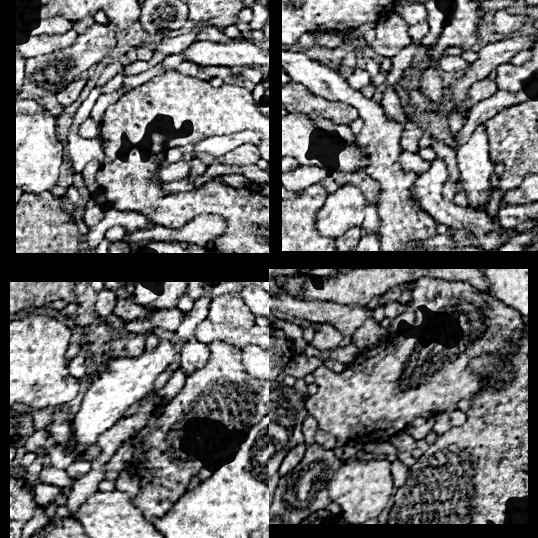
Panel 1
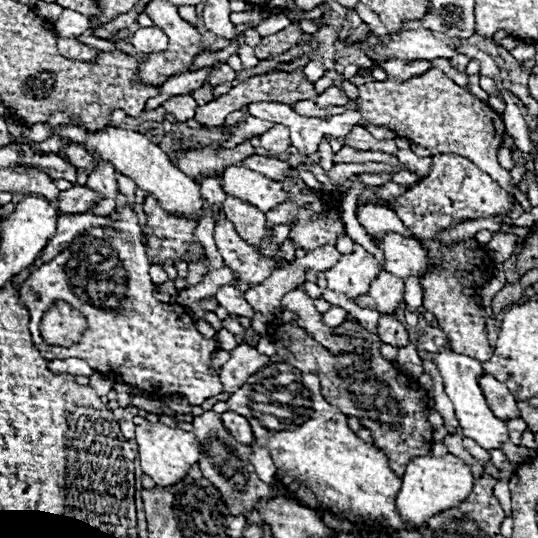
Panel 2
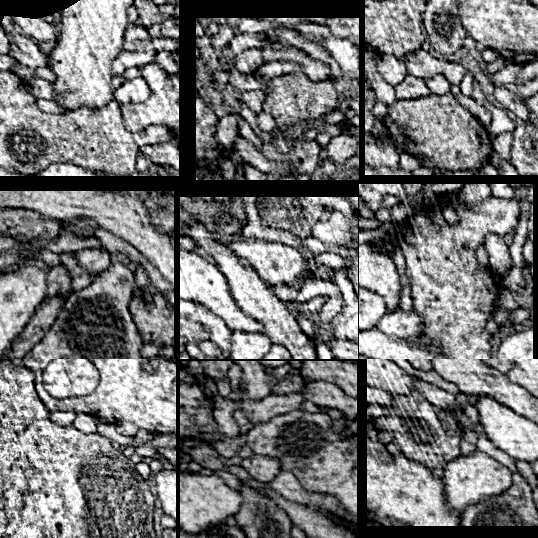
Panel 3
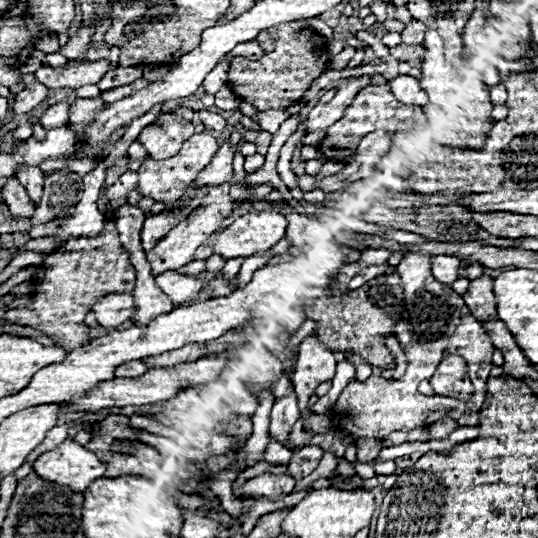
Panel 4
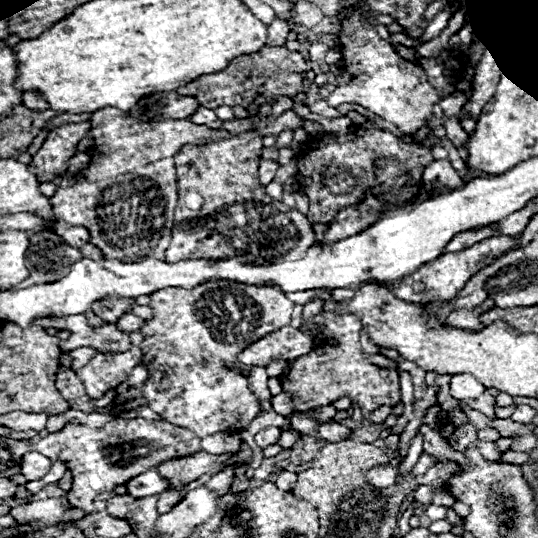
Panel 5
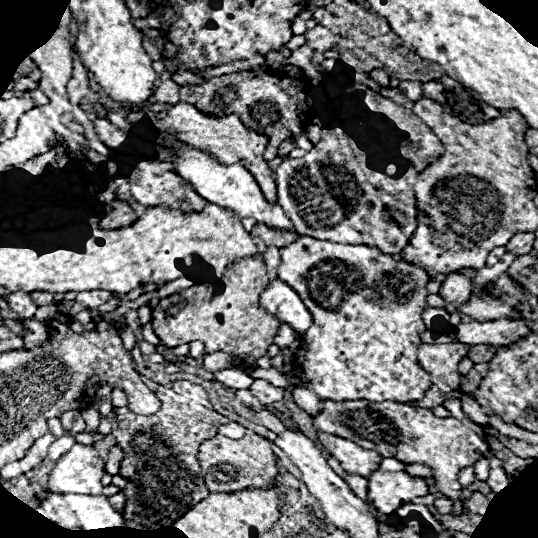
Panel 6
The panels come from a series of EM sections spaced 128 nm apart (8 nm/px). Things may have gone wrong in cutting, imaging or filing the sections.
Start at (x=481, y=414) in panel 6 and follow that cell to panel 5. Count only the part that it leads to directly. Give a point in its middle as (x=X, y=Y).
(x=16, y=420)

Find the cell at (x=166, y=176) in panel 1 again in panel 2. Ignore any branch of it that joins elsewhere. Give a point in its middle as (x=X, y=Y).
(x=349, y=155)

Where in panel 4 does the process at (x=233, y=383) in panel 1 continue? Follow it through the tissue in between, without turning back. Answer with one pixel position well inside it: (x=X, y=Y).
(x=114, y=445)

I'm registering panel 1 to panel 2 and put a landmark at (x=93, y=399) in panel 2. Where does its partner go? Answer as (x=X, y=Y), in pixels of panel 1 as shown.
(x=448, y=440)

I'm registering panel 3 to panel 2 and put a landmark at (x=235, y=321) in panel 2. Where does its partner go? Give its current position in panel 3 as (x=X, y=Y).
(x=244, y=372)

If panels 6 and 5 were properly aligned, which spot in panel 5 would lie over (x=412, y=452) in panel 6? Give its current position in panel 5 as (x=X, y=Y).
(x=119, y=461)

